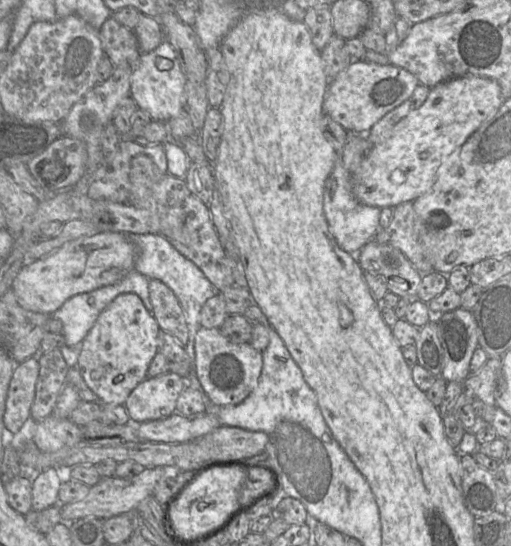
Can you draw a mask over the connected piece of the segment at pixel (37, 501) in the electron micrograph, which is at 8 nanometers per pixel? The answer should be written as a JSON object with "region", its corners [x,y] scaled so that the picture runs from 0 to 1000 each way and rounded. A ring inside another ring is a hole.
{"region":[[[98,855],[84,863],[72,864],[63,872],[63,919],[61,919],[63,934],[80,936],[114,921],[114,899],[119,885],[123,883],[123,864],[119,863],[129,861],[117,861],[115,857]]]}

